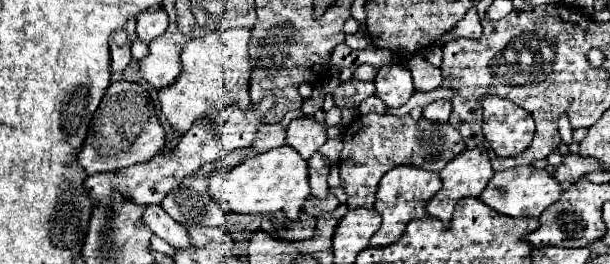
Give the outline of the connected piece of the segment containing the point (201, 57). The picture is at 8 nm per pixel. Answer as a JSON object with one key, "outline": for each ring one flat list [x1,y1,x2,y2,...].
{"outline":[[231,28,225,32,213,30,203,38,193,38,187,42,181,54,181,78,177,78,177,82,173,82,171,86,159,90,161,110,175,132,187,132,195,120,203,116,211,118,231,104,237,104,243,110,249,108,249,78,253,72,249,42,249,28]]}

